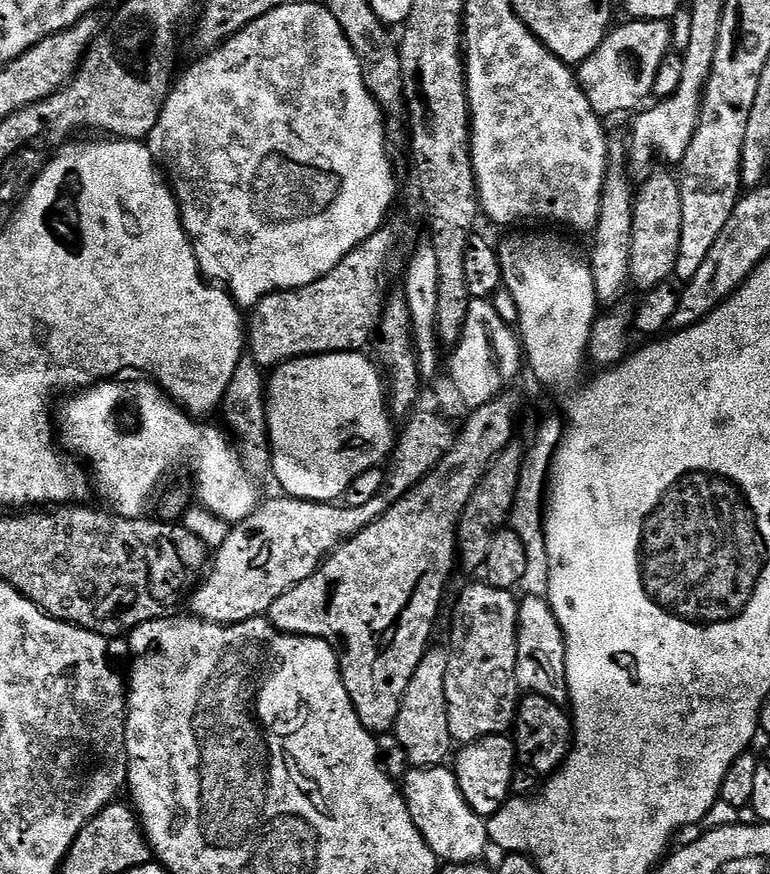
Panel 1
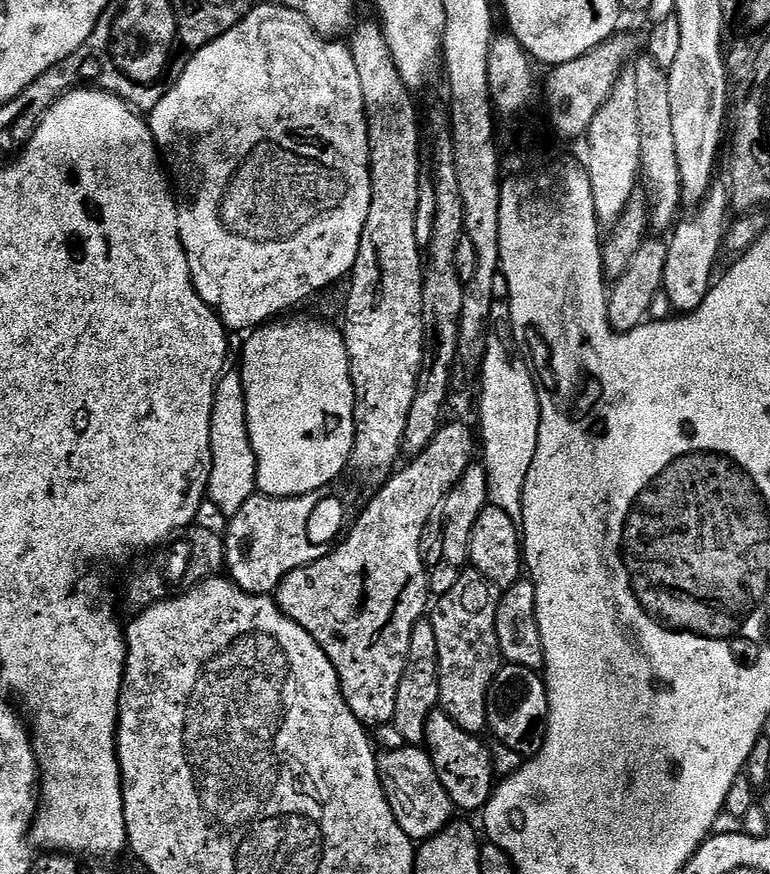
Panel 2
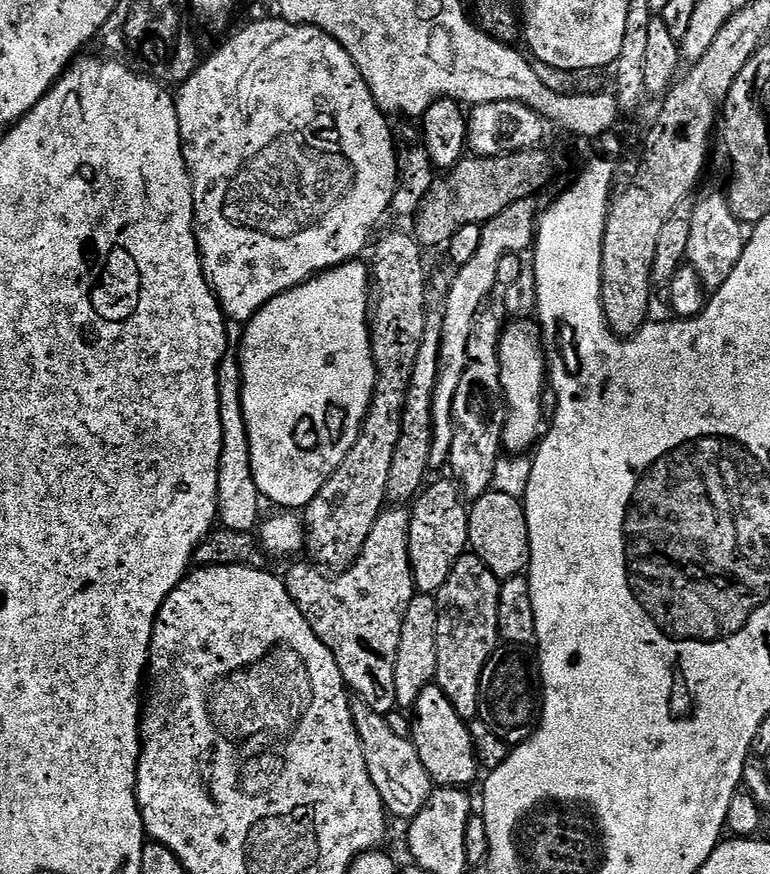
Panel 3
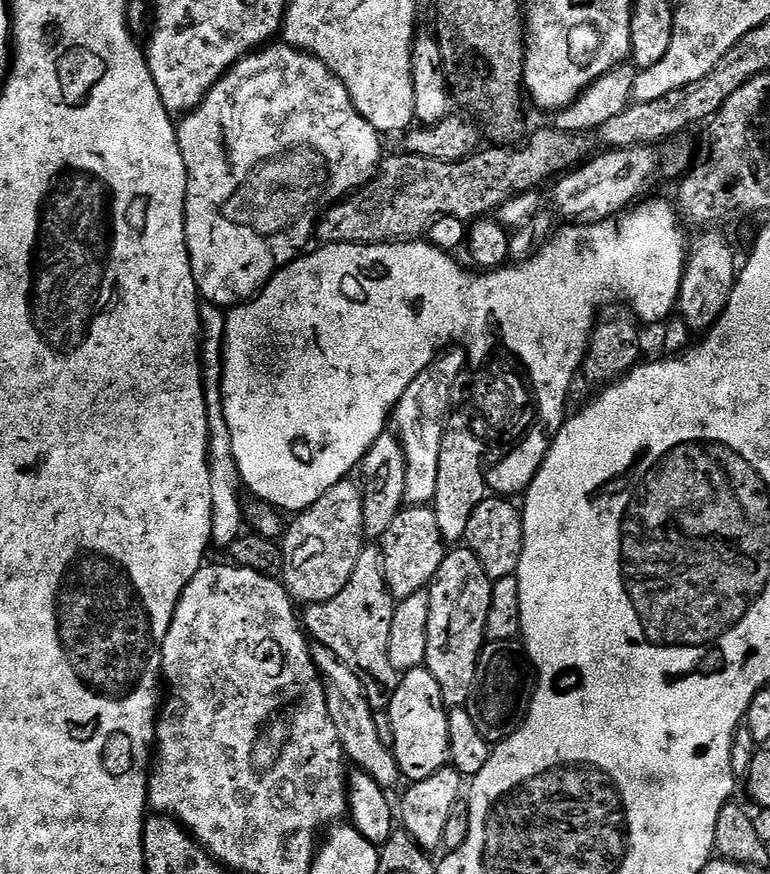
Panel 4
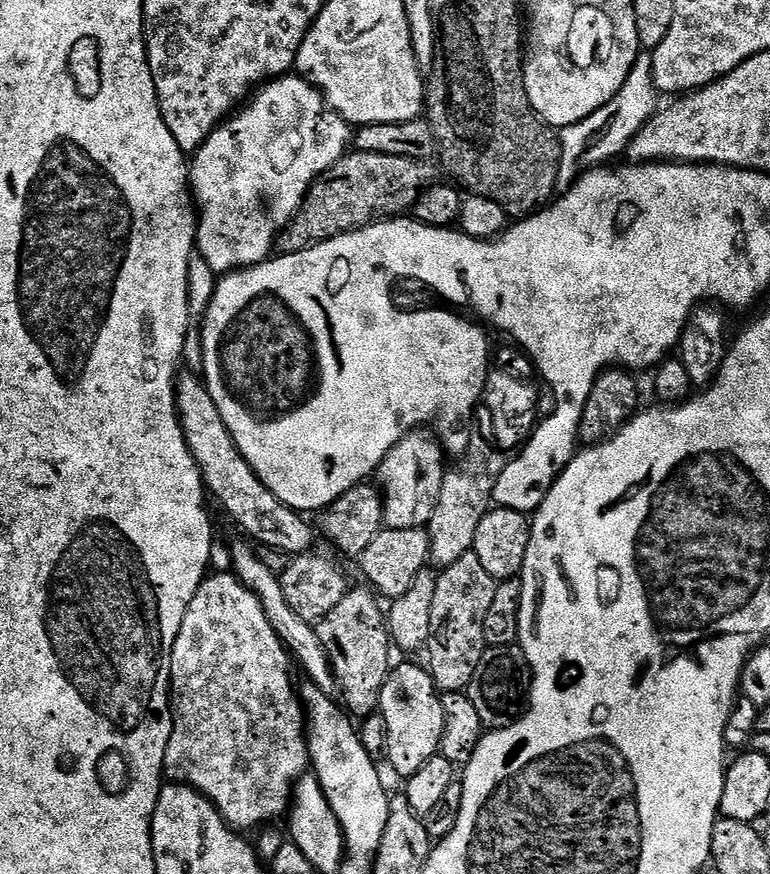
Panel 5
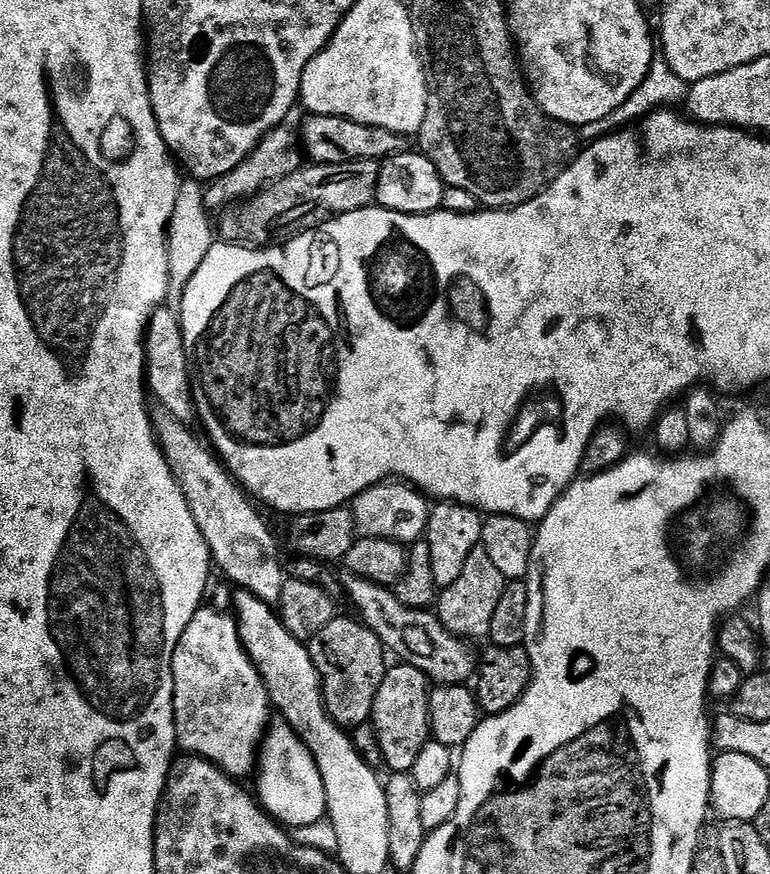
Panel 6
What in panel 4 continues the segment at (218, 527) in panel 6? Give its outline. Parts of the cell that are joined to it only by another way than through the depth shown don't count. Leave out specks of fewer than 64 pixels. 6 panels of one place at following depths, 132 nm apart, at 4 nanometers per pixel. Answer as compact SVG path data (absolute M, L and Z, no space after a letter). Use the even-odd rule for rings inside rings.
M313 645L312 660L319 670L324 682L324 693L327 696L327 710L334 721L339 740L343 744L345 757L359 770L364 771L385 790L392 790L402 777L400 767L397 765L396 756L386 745L378 732L374 710L369 706L368 697L361 686L361 680L357 678L345 663L337 658L328 647Z

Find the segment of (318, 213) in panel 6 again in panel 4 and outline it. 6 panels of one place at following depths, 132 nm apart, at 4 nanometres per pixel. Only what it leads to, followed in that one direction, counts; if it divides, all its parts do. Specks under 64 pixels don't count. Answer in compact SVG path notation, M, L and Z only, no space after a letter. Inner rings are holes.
M549 126L536 131L524 146L492 146L492 149L486 152L477 151L458 162L440 162L438 159L407 154L385 155L380 161L376 175L368 183L357 188L352 195L336 201L320 217L314 233L315 239L320 239L319 243L324 246L403 242L423 237L432 221L440 216L456 217L465 222L481 219L499 209L505 201L515 195L533 191L550 176L559 177L583 163L595 151L592 139L594 138L589 133L566 132Z

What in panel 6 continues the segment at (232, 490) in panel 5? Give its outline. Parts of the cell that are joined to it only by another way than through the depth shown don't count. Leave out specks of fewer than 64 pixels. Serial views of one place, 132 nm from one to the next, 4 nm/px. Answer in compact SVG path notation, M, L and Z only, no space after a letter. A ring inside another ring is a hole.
M165 306L159 308L154 315L152 315L152 320L148 324L148 334L146 337L146 388L149 393L154 397L155 403L156 400L161 404L160 408L163 409L165 413L168 413L173 416L178 422L186 424L189 426L195 425L196 420L196 400L198 404L198 396L192 393L192 368L188 365L188 352L190 352L189 345L184 343L184 331L180 328L180 313L175 307ZM350 568L341 571L338 577L347 599L360 610L361 623L371 629L389 653L394 652L401 661L414 666L433 685L464 684L477 675L477 653L472 653L465 641L444 629L435 611L406 607L395 591L354 574Z

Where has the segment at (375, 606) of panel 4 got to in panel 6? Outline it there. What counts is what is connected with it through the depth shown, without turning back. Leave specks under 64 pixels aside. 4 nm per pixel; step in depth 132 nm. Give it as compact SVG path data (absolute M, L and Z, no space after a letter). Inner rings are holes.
M333 618L311 637L308 652L312 655L324 689L324 705L332 720L345 730L355 730L369 723L374 698L386 671L386 649L382 641L359 619Z

